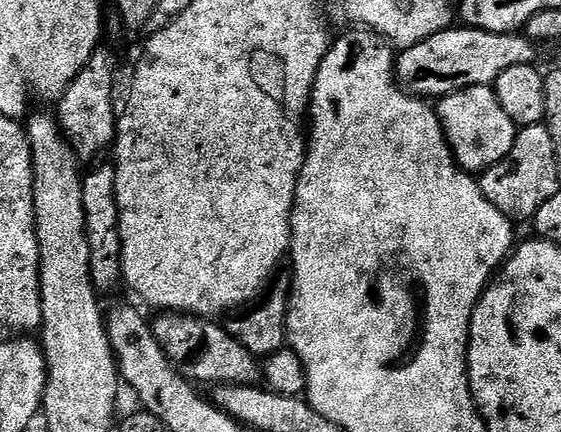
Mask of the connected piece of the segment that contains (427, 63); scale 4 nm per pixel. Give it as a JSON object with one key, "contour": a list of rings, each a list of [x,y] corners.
{"contour":[[[452,26],[433,34],[433,38],[425,38],[425,42],[417,42],[417,46],[409,46],[398,53],[395,62],[395,79],[399,81],[400,88],[412,96],[420,98],[442,98],[460,92],[473,86],[491,86],[505,70],[513,70],[513,66],[525,66],[535,64],[538,61],[540,49],[535,41],[526,34],[519,32],[486,32],[480,28],[468,28],[466,26]]]}

